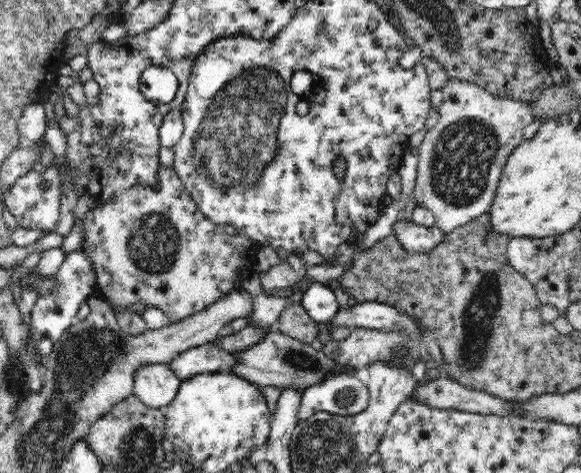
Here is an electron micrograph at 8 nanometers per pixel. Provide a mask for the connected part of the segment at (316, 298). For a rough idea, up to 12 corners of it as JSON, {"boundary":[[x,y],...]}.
{"boundary":[[311,283],[300,303],[319,326],[340,309],[333,288]]}

